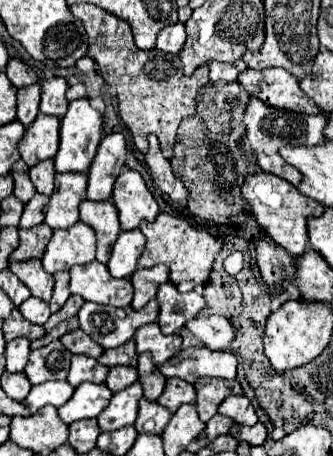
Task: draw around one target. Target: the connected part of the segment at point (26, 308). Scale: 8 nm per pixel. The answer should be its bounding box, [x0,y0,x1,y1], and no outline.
[19,297,51,325]

